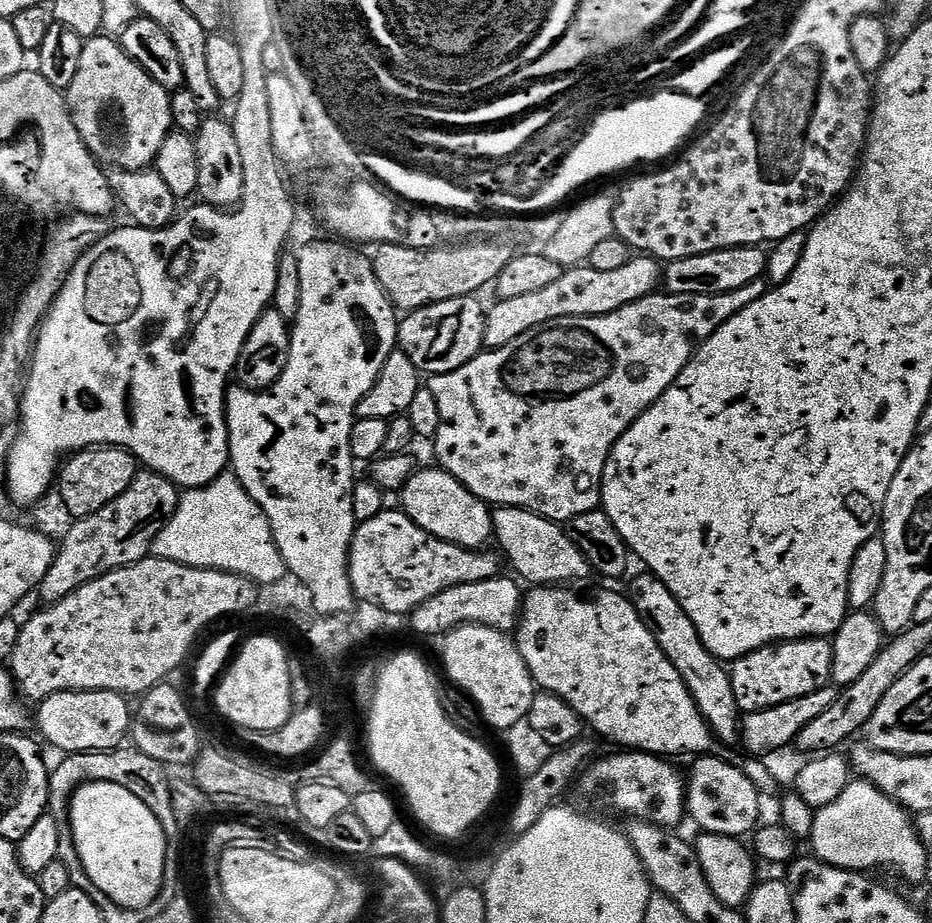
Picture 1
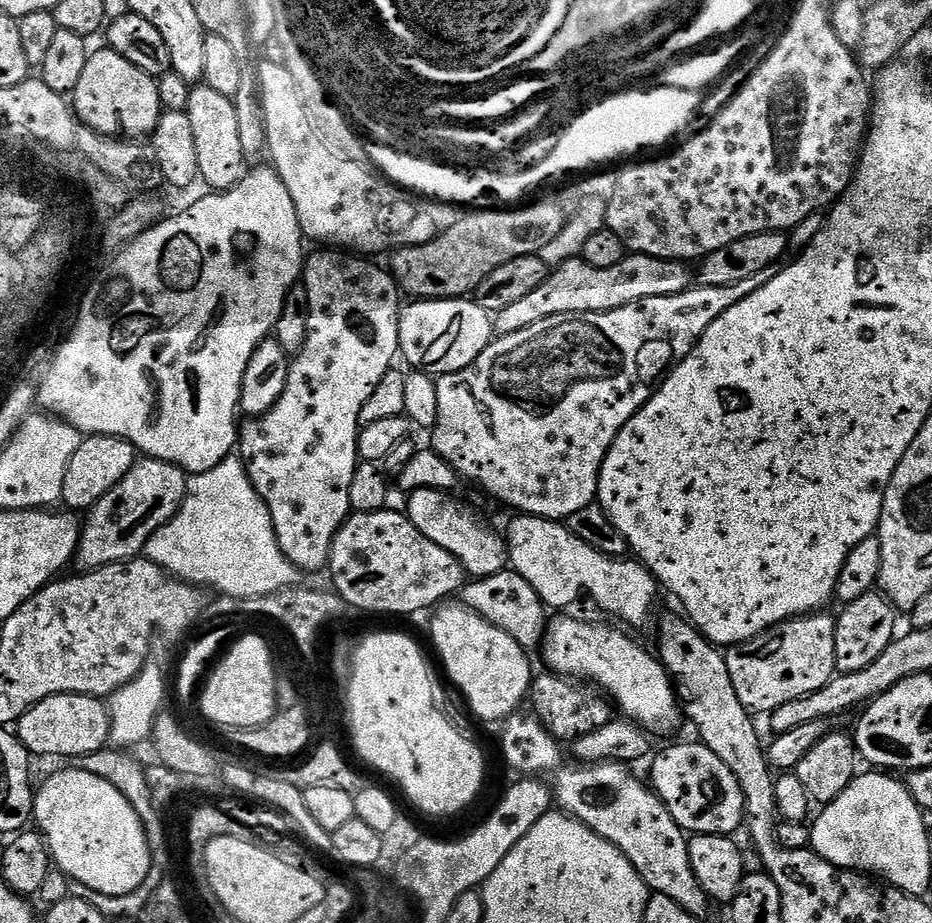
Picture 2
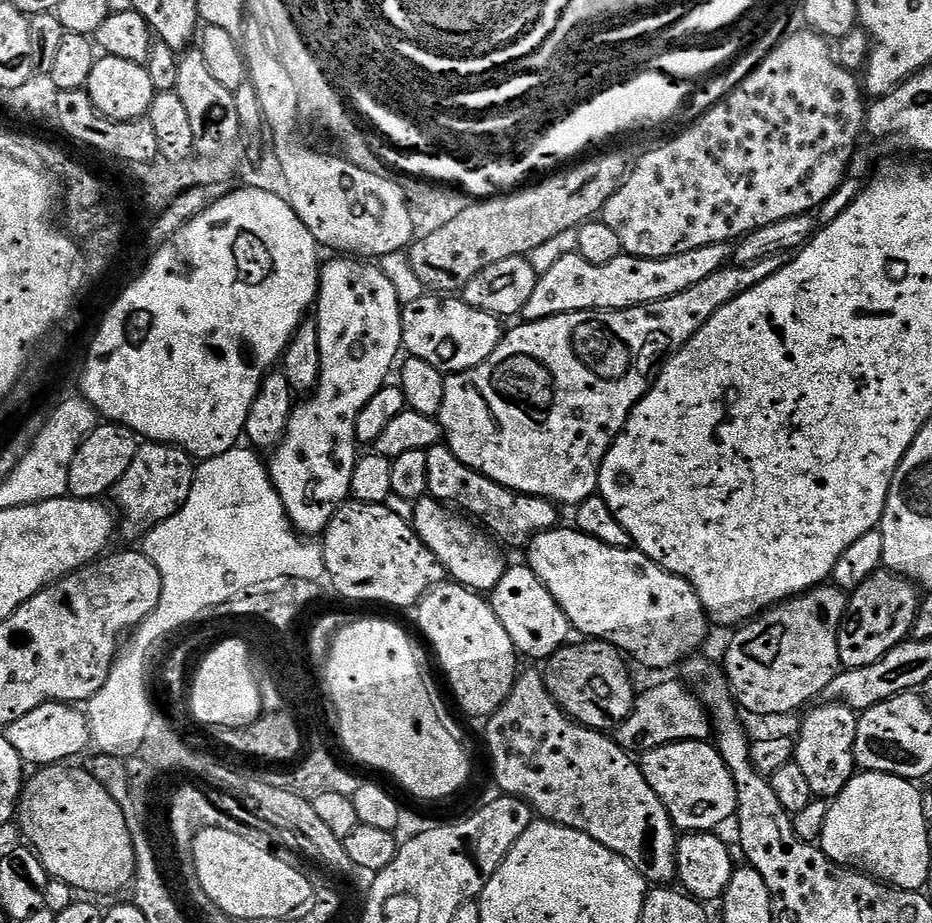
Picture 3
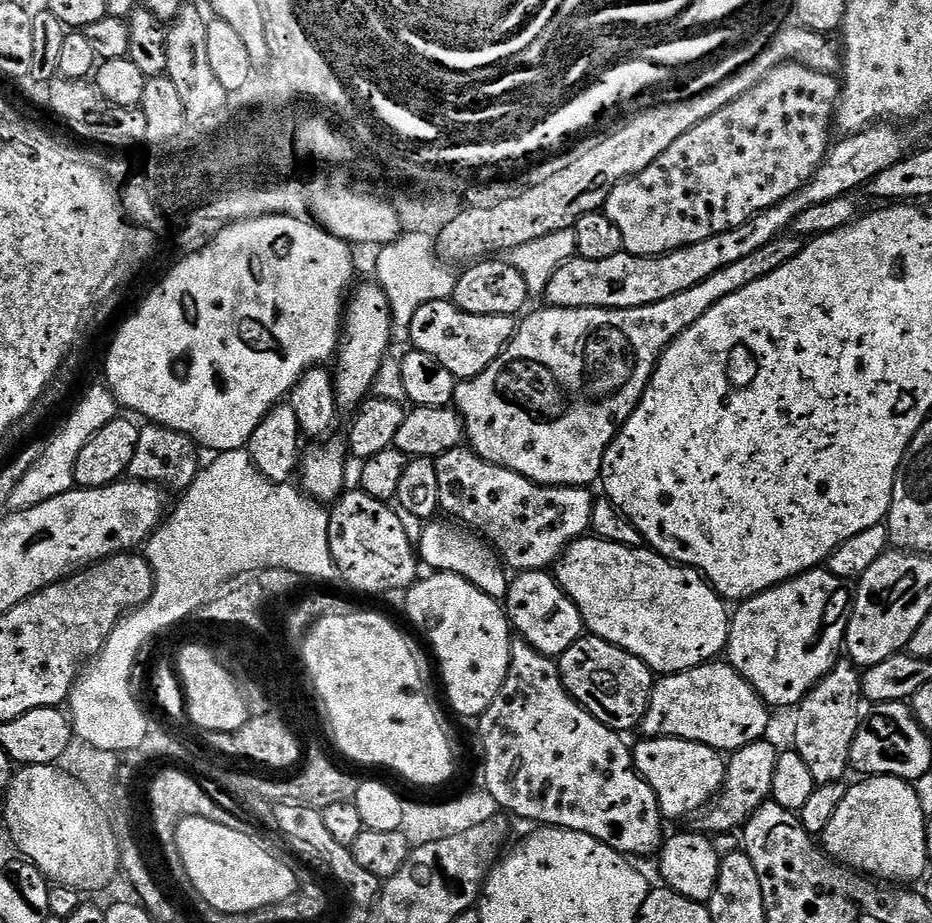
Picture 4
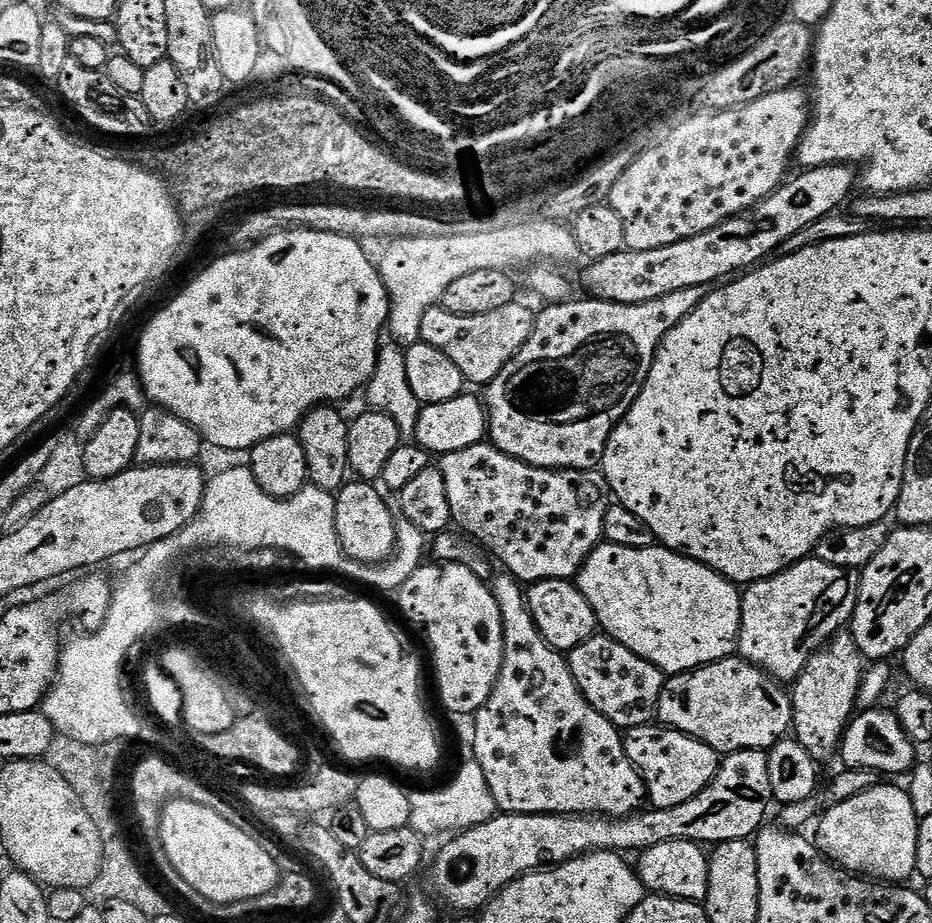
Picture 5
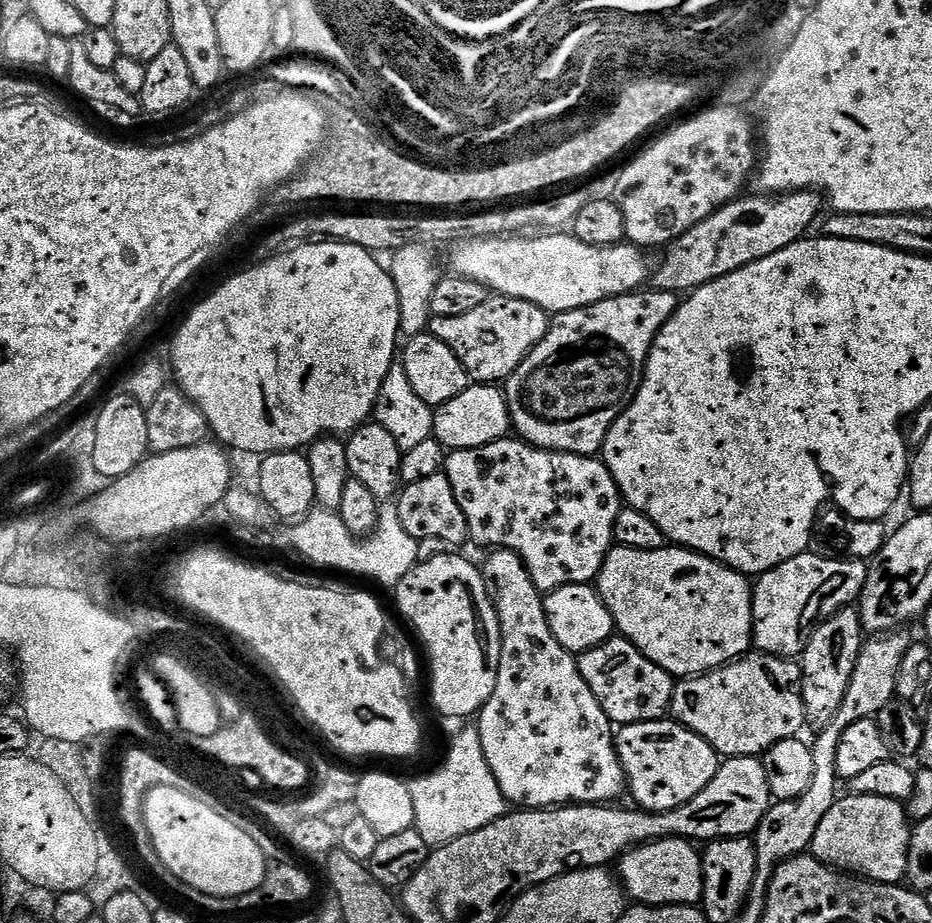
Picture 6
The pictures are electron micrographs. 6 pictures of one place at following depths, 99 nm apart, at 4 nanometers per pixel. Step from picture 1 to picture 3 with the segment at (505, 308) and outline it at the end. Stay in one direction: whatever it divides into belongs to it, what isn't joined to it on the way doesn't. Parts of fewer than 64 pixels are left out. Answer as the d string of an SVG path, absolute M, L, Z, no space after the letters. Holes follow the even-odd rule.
M711 244L702 246L702 250L690 250L686 254L674 254L670 258L651 260L650 258L638 258L637 256L623 255L614 258L614 262L606 262L606 266L594 266L594 262L586 262L579 254L563 256L550 266L550 270L539 273L534 295L526 301L522 316L525 321L541 320L567 312L610 312L622 308L636 308L639 304L649 304L670 298L674 294L682 294L682 290L690 290L690 286L698 286L710 278L718 269L725 267L730 260L730 248L726 244Z

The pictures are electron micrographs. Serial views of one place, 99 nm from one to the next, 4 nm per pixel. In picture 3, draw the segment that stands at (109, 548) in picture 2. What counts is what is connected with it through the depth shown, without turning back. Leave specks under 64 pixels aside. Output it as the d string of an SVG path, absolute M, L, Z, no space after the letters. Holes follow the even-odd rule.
M144 442L141 443L140 449L136 451L134 454L134 462L130 462L130 470L126 470L126 474L122 476L119 482L116 483L116 487L114 489L114 497L116 496L116 504L115 507L118 509L120 507L120 512L124 515L124 532L129 536L130 539L136 540L136 542L143 541L144 537L147 536L149 530L155 528L157 526L163 525L163 522L166 518L170 518L175 514L175 512L184 505L186 502L186 498L190 498L190 490L194 486L194 478L196 477L196 470L198 464L190 453L184 451L182 448L176 447L175 444L157 444L155 442Z

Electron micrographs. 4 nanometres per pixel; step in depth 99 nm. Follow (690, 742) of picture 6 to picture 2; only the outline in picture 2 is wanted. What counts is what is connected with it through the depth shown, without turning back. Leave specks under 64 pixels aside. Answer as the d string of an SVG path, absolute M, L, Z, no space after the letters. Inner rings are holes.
M693 742L693 744L676 744L665 752L655 753L656 761L652 764L652 780L650 787L659 796L660 800L670 810L674 822L683 828L685 833L697 836L732 836L736 831L741 831L744 823L744 795L742 786L738 786L738 778L730 774L730 766L714 754L714 750L707 748L705 744Z

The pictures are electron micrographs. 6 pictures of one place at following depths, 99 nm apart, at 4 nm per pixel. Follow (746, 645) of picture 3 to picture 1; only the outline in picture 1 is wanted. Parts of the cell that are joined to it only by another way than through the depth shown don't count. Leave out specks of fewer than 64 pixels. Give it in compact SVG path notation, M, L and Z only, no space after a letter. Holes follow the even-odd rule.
M831 639L785 640L783 644L767 644L735 661L730 675L734 698L744 714L794 702L794 698L806 698L806 694L814 694L814 690L829 687L832 678Z

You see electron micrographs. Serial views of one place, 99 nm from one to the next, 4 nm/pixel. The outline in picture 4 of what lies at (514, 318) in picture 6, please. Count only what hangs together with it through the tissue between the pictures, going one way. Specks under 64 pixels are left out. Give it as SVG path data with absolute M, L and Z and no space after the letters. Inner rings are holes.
M451 299L435 300L426 302L426 306L418 306L414 322L410 322L410 344L415 351L430 354L430 358L438 358L438 362L442 362L442 366L446 366L446 370L450 370L450 374L454 374L457 381L472 380L482 374L482 370L486 370L490 362L502 355L505 346L512 341L517 327L517 321L510 316L475 316L463 312Z

